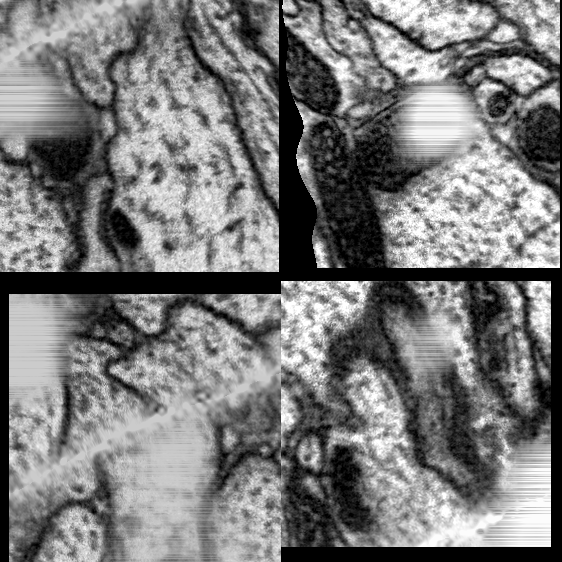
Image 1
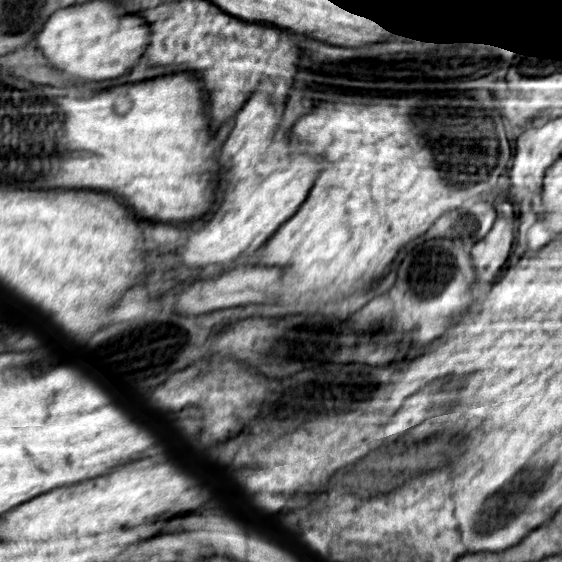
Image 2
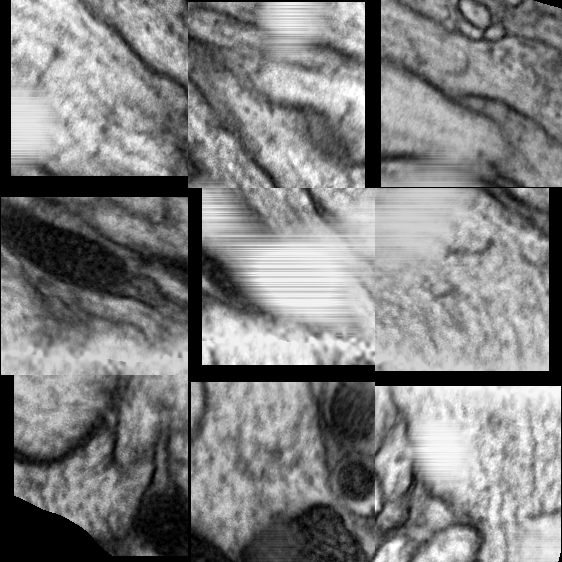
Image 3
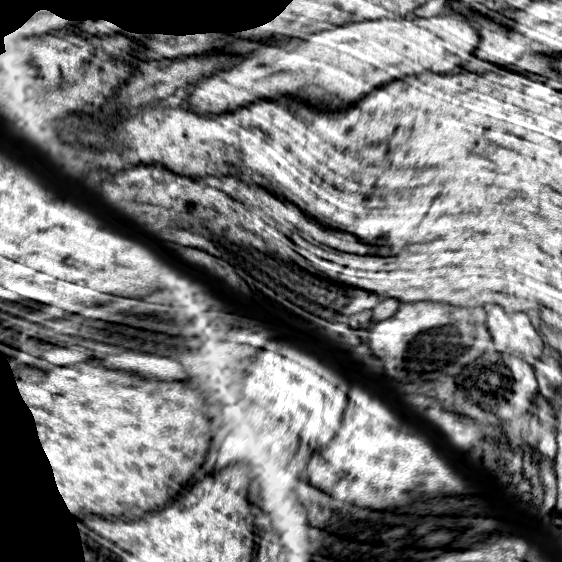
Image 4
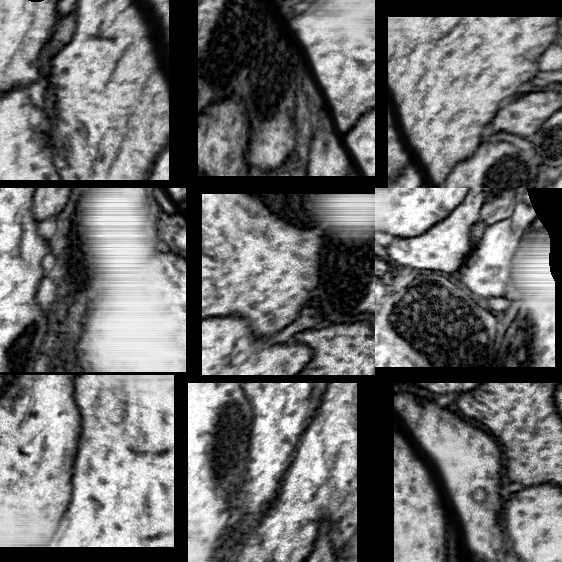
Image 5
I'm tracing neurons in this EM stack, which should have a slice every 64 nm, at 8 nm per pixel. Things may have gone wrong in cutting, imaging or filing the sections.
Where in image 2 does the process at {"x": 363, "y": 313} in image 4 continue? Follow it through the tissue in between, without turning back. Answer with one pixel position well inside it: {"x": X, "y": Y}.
{"x": 381, "y": 352}

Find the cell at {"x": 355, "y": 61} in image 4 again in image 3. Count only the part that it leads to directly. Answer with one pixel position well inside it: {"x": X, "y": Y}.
{"x": 388, "y": 111}

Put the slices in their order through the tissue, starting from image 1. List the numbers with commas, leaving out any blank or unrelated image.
1, 2, 5, 3, 4

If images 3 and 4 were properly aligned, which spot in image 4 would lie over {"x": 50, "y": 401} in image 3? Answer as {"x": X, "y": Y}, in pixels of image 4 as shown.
{"x": 215, "y": 548}

